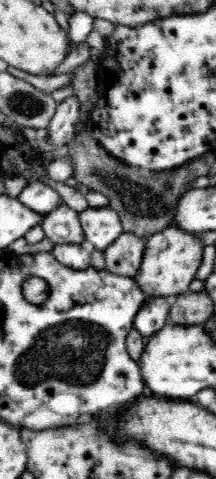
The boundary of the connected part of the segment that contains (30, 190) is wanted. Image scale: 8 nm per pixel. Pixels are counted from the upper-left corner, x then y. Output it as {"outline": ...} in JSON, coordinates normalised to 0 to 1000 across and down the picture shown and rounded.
{"outline":[[[204,380],[130,382],[79,413],[116,432],[194,453],[255,441],[296,422],[259,392],[213,386]]]}

